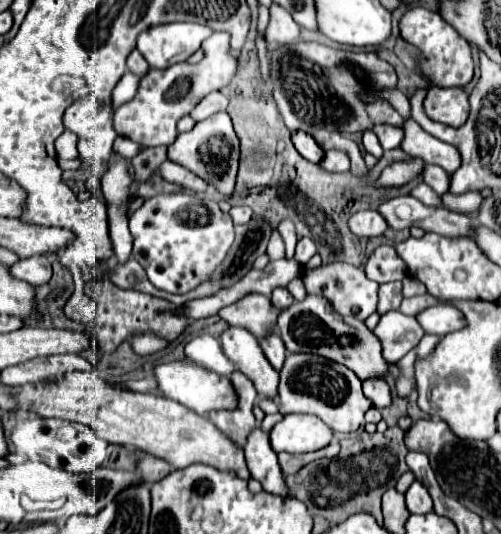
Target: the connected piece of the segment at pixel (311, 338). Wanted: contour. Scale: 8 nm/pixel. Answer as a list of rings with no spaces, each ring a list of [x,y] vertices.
[[[308,294],[304,302],[294,302],[294,306],[282,310],[278,316],[278,330],[288,352],[312,352],[324,356],[328,360],[344,364],[360,380],[388,376],[390,364],[382,356],[382,342],[378,336],[368,330],[362,320],[342,318],[322,296]]]

